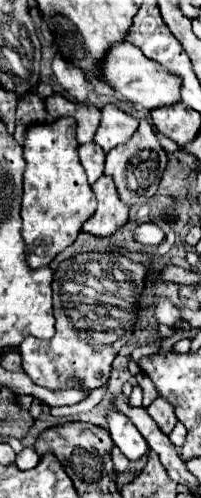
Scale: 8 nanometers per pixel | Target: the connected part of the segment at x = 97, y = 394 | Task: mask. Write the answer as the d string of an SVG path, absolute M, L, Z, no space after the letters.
M107 384L92 390L89 397L80 403L70 406L60 406L51 409L51 414L56 417L60 416L71 416L82 412L91 411L103 398L107 391Z

